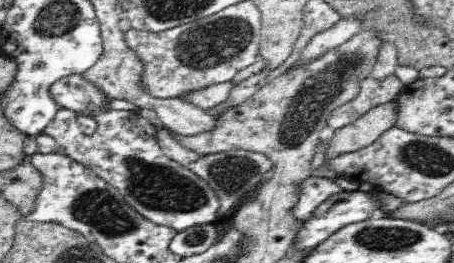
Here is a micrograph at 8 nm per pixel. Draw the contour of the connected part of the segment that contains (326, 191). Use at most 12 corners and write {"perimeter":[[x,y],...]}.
{"perimeter":[[310,176],[298,185],[292,214],[310,219],[318,205],[342,191],[328,178]]}

